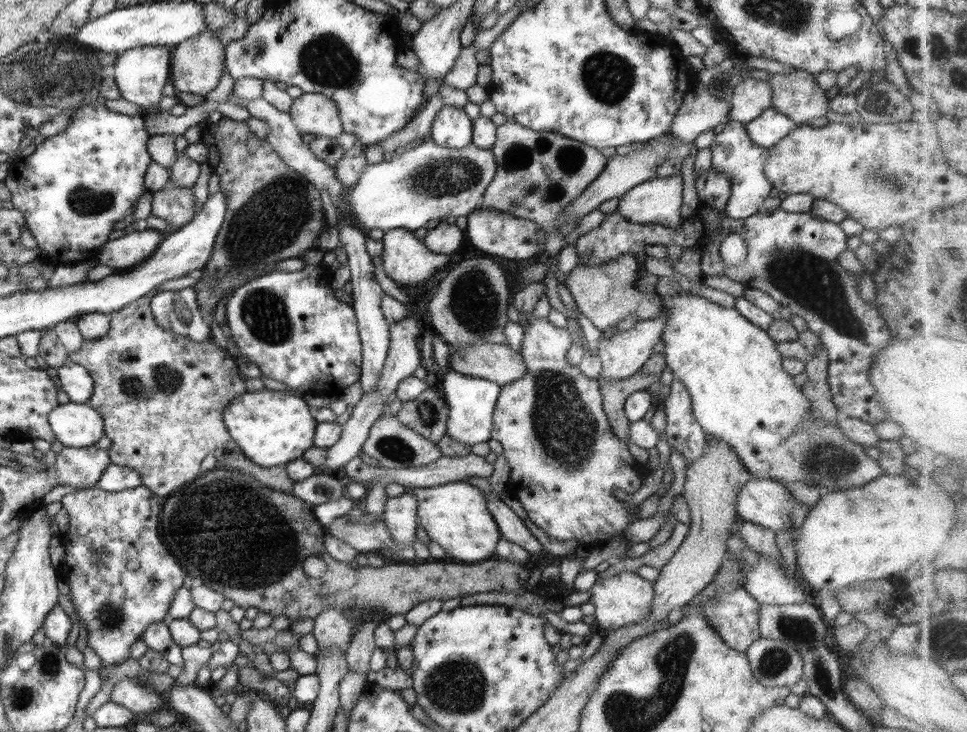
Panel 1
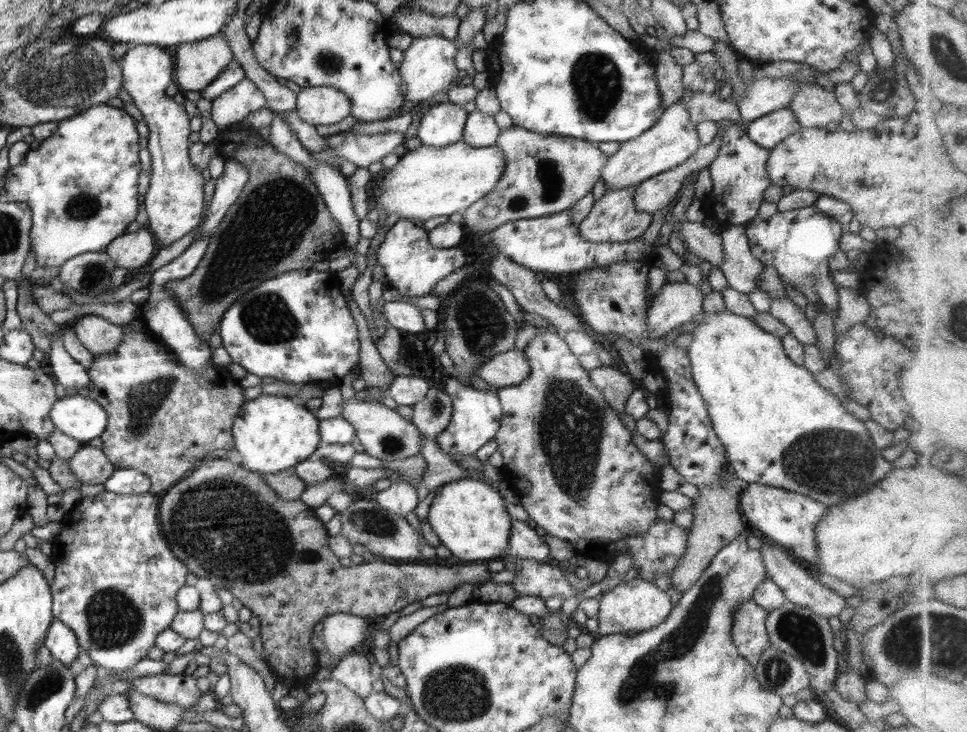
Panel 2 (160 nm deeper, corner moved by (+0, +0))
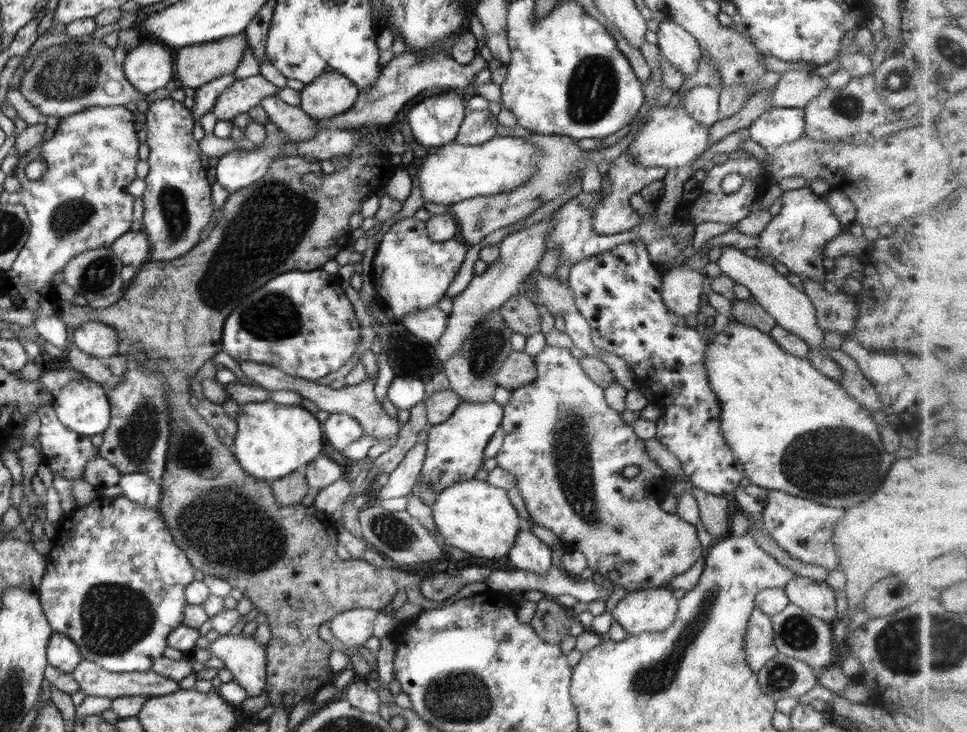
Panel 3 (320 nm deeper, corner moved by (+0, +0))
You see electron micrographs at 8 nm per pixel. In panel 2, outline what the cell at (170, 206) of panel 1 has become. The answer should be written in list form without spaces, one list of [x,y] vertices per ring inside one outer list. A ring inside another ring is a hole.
[[[149,44],[134,45],[120,59],[120,66],[123,76],[123,90],[130,94],[133,104],[142,112],[144,123],[150,130],[146,148],[148,148],[152,156],[152,170],[150,170],[148,190],[143,194],[143,204],[148,213],[145,227],[154,235],[156,243],[161,248],[166,248],[200,225],[202,212],[204,212],[203,188],[206,181],[204,181],[201,171],[194,164],[190,164],[190,158],[188,158],[188,150],[191,146],[191,142],[188,139],[191,130],[190,118],[186,113],[185,106],[180,106],[172,96],[166,94],[166,90],[173,83],[174,62],[172,62],[172,56],[166,52],[165,47]]]

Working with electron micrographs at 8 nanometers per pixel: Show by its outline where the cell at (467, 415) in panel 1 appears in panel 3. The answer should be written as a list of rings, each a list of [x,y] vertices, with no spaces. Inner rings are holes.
[[[464,402],[443,423],[431,425],[427,434],[427,451],[419,480],[434,492],[442,492],[455,482],[470,480],[483,466],[484,449],[501,427],[503,406],[497,402]]]

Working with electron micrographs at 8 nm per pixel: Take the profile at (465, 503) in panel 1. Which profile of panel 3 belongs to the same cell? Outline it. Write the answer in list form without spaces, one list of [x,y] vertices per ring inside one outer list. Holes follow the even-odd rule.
[[[475,478],[455,482],[437,493],[431,509],[445,542],[469,552],[472,558],[500,558],[508,554],[522,528],[521,516],[507,497],[507,490]]]

